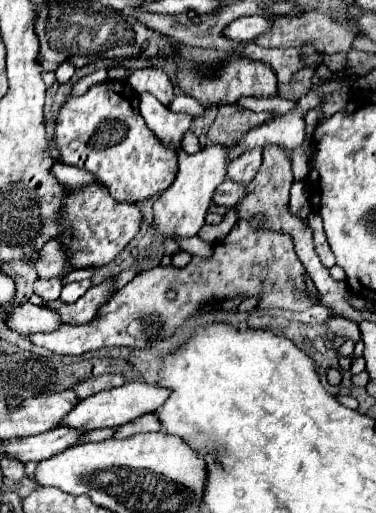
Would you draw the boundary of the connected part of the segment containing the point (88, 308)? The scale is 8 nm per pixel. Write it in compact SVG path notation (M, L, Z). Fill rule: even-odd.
M106 280L98 286L92 286L82 298L78 298L72 304L64 304L62 300L56 300L56 302L44 302L44 306L58 312L60 320L64 324L84 324L84 322L92 320L96 310L104 302L108 302L108 298L114 294L114 292L110 292L110 282L112 280Z

